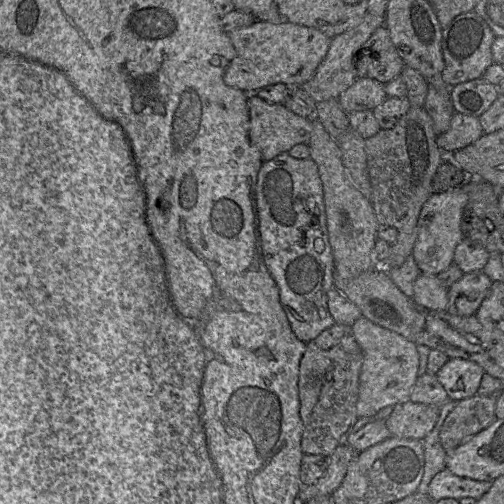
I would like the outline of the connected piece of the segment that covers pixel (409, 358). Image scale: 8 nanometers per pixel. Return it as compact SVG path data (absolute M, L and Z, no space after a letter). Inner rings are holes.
M360 317L353 323L349 334L354 337L363 354L356 404L358 418L374 416L382 408L395 406L398 403L407 401L419 372L417 345L393 331L374 324L364 317Z

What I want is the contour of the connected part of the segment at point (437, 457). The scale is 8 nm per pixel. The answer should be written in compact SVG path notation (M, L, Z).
M447 400L440 407L440 415L434 428L422 439L424 447L424 472L417 488L420 493L427 493L432 478L445 469L447 452L439 440L439 431L445 418L454 409L458 401Z

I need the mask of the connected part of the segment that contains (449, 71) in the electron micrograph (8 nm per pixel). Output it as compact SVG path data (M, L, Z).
M474 11L455 17L442 29L441 50L444 60L443 81L453 87L473 79L482 78L484 71L493 64L491 46L495 39L490 27Z

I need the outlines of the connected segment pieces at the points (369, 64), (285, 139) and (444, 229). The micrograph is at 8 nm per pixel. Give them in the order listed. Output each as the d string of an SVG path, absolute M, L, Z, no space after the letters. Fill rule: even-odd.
M385 26L377 28L363 44L354 65L356 78L372 78L384 84L400 76L405 67Z
M256 94L247 99L249 109L249 139L261 152L264 161L288 152L297 144L308 144L312 133L312 119L296 115L283 104L269 103Z
M454 188L433 193L423 205L418 218L416 241L411 252L420 274L436 276L453 264L455 248L464 239L460 223L466 201L465 189Z

